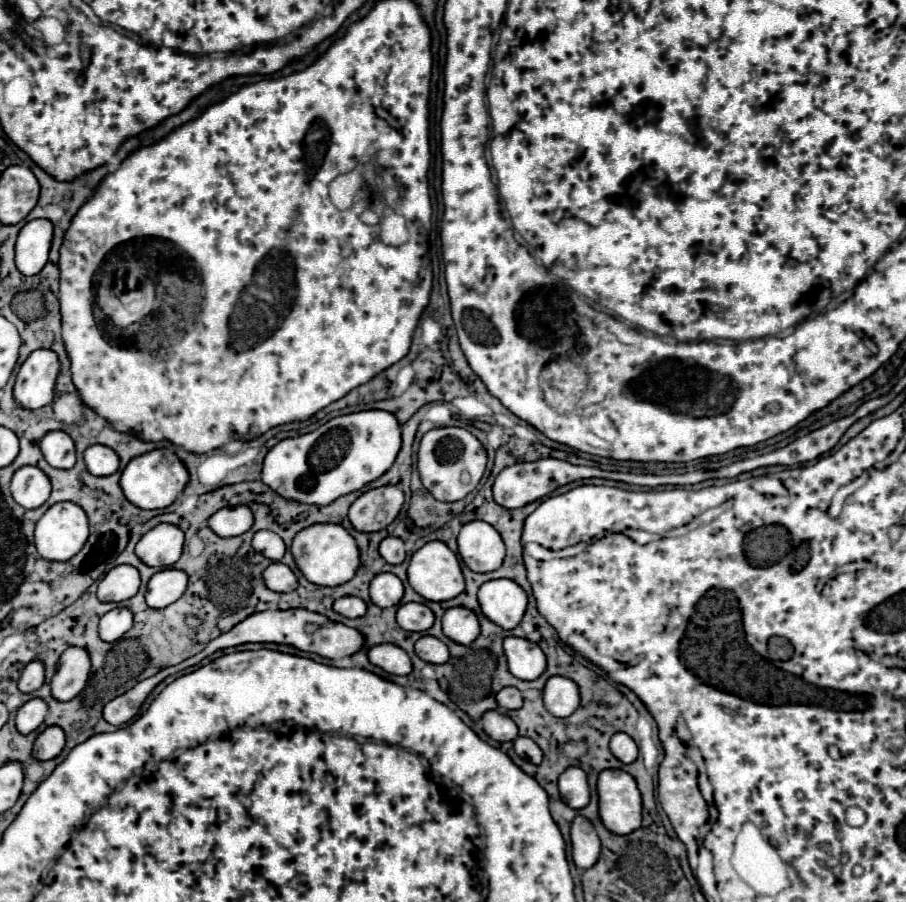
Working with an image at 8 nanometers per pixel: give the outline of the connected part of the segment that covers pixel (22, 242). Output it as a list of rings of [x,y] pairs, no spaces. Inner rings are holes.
[[[50,220],[26,222],[16,240],[16,266],[24,276],[38,274],[48,262],[54,228]]]

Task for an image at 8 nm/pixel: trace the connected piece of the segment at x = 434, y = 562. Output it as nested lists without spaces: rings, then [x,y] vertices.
[[[440,540],[424,544],[410,558],[410,586],[426,600],[442,602],[464,590],[464,576],[456,554]]]

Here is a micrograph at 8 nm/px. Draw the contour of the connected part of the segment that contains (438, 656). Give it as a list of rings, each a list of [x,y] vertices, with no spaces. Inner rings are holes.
[[[422,636],[416,642],[416,654],[418,658],[422,658],[424,662],[432,662],[432,664],[444,664],[450,658],[450,652],[446,648],[444,642],[440,642],[434,636]]]

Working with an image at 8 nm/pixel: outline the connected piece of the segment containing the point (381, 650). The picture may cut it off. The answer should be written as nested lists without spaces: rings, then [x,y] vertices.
[[[380,644],[380,646],[372,648],[368,652],[368,656],[374,666],[380,666],[388,674],[404,676],[404,674],[410,674],[410,670],[412,670],[412,662],[410,662],[408,654],[394,644]]]

